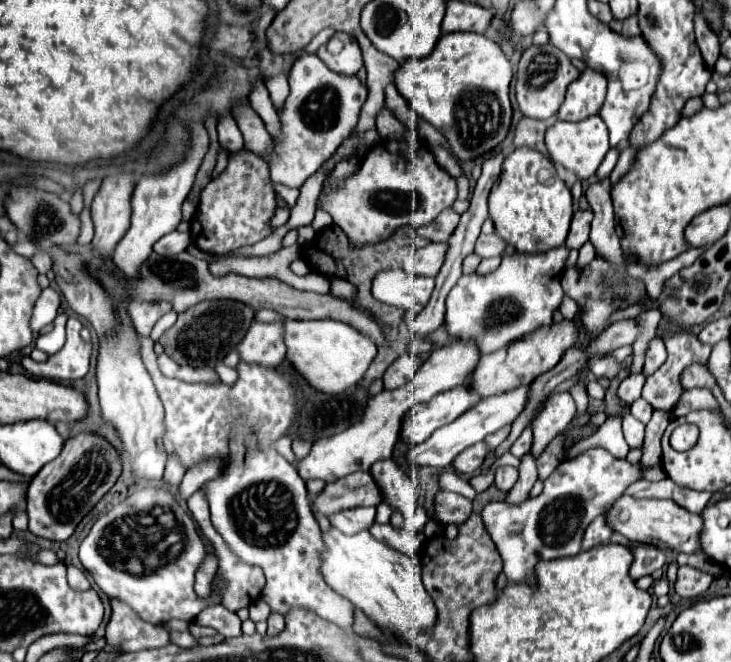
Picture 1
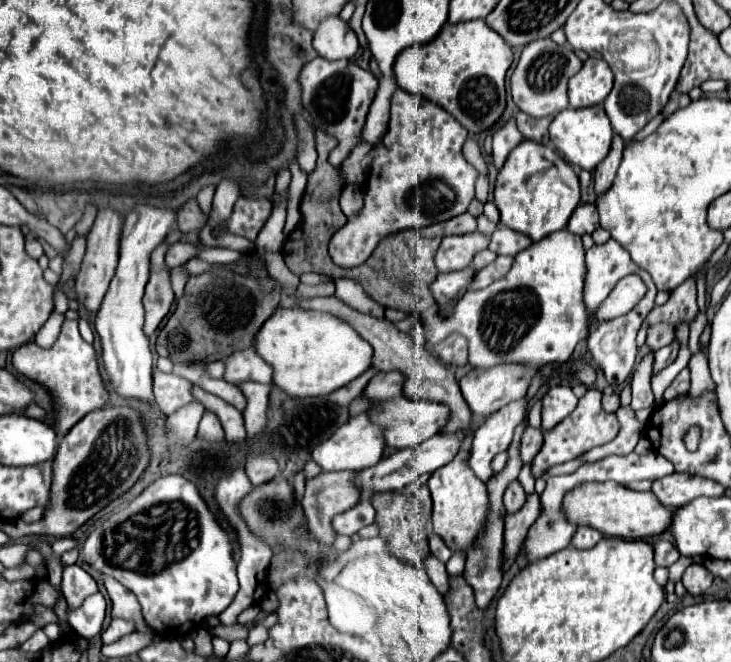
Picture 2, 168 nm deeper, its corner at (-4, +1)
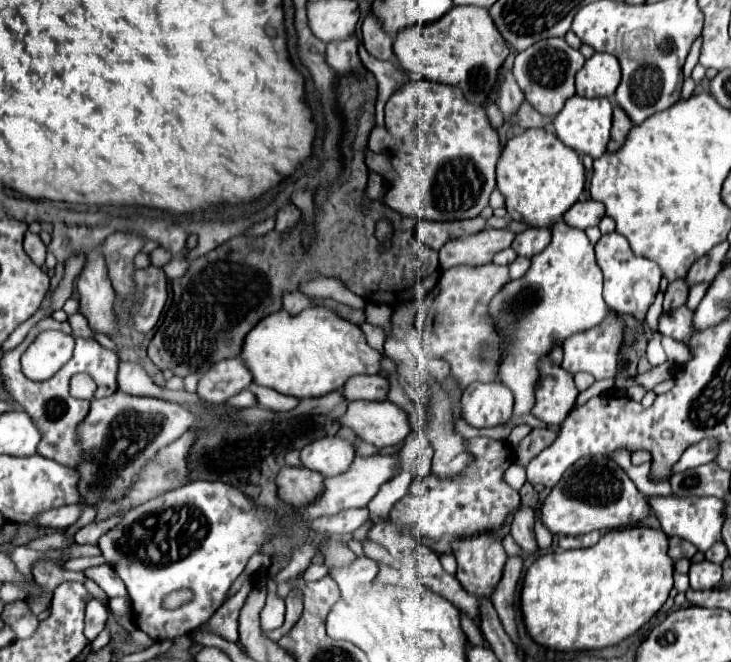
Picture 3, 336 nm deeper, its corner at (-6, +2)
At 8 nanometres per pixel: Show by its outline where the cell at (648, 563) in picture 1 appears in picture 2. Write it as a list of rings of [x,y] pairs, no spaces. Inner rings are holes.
[[[659,540],[653,546],[653,550],[655,550],[655,564],[657,566],[671,566],[681,556],[679,550],[671,542],[667,542],[667,540]]]

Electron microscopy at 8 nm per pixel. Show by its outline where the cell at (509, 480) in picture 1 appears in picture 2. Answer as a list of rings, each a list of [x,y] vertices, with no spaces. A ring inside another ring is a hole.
[[[513,480],[507,486],[505,496],[503,496],[503,502],[505,502],[505,508],[507,508],[509,514],[511,512],[517,512],[523,506],[523,502],[525,502],[525,490],[523,490],[523,486],[521,486],[519,480]]]

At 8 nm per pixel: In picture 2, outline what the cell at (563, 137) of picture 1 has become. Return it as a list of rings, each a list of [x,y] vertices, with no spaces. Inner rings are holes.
[[[591,106],[591,108],[583,108],[583,110],[565,108],[551,122],[549,136],[551,136],[551,144],[563,154],[563,158],[569,164],[593,172],[605,160],[605,156],[609,154],[613,130],[611,130],[611,124],[607,120],[607,114],[605,114],[603,106]]]

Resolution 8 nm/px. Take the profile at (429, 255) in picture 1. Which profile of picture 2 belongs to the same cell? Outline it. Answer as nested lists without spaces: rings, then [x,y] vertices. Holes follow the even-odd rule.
[[[463,234],[463,236],[445,236],[437,254],[435,254],[435,266],[439,272],[453,272],[463,270],[471,264],[473,256],[481,250],[485,250],[489,240],[479,234]]]

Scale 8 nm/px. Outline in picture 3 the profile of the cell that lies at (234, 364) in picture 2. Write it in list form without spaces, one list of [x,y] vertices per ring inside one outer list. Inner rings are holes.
[[[239,357],[215,363],[197,385],[197,395],[209,403],[225,403],[251,385],[251,373]]]

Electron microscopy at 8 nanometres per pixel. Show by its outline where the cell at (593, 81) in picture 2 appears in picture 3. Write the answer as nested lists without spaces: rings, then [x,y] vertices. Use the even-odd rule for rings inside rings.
[[[595,53],[577,73],[577,95],[611,97],[621,81],[621,67],[615,55]]]

